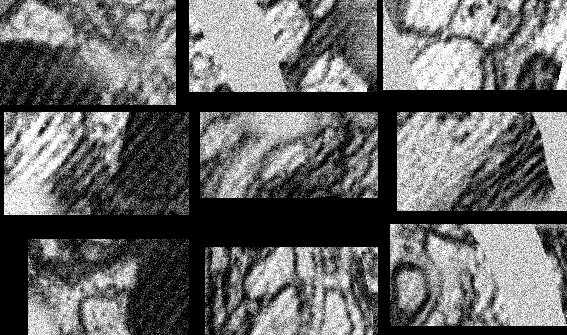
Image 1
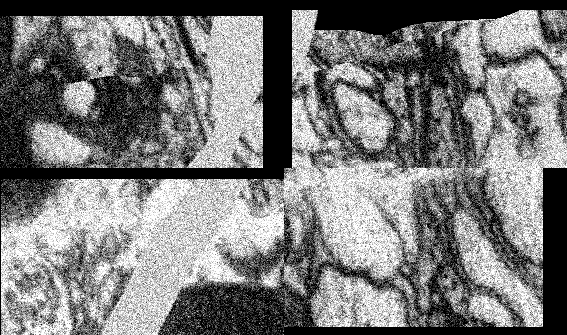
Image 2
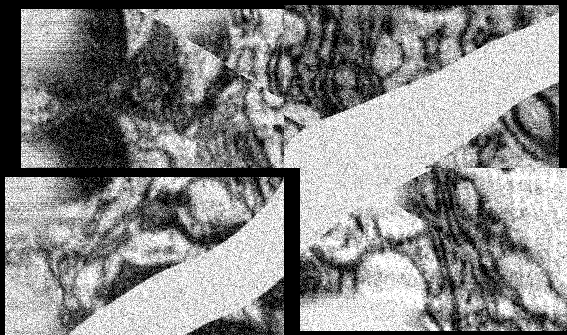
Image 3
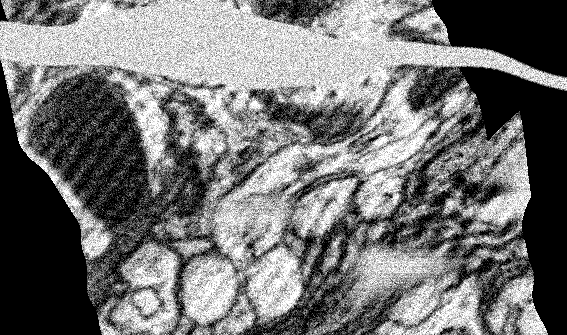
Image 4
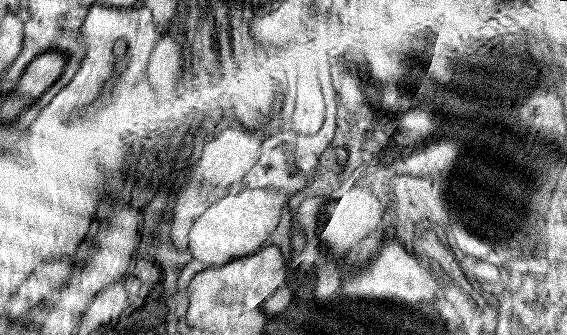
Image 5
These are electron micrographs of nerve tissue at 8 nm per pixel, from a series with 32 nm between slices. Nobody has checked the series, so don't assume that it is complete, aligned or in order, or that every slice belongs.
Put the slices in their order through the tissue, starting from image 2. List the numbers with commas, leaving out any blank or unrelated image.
2, 5, 1, 3, 4

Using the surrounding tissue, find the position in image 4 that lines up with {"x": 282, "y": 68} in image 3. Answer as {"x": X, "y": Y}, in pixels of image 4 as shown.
{"x": 326, "y": 188}

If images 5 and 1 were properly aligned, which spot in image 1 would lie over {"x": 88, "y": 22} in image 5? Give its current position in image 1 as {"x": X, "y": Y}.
{"x": 428, "y": 247}

